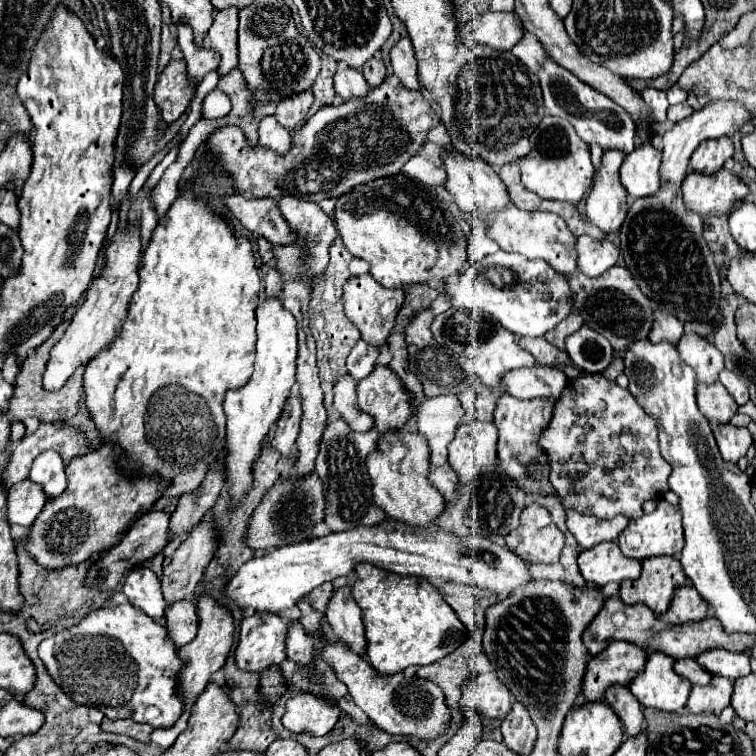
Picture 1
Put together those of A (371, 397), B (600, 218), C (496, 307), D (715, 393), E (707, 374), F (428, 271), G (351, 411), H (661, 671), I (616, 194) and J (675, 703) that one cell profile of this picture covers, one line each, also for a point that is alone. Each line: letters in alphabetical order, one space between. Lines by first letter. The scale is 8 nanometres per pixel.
A
B I
C
D
E
F
G
H J

